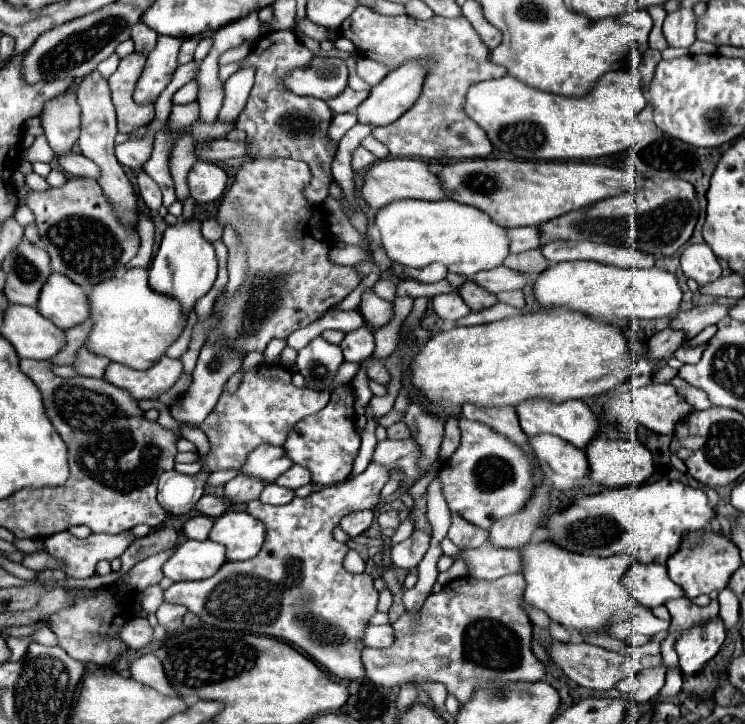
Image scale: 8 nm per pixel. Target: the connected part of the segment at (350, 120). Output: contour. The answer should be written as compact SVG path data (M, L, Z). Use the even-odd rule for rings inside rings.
M355 114L333 116L333 122L331 122L331 126L329 126L329 138L331 138L333 142L339 142L339 140L345 136L345 132L347 132L349 128L353 128L355 124L357 124L357 116L355 116Z

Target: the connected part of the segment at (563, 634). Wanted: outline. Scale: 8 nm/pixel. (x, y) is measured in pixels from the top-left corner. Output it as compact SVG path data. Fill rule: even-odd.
M551 622L551 636L553 636L553 640L555 640L555 642L563 642L563 644L573 642L571 632L567 632L563 626L557 626L555 622Z

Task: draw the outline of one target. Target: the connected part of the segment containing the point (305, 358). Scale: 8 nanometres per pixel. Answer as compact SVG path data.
M321 336L311 340L311 344L299 350L297 356L299 372L305 378L305 386L311 390L329 390L341 364L343 364L341 348L329 344Z

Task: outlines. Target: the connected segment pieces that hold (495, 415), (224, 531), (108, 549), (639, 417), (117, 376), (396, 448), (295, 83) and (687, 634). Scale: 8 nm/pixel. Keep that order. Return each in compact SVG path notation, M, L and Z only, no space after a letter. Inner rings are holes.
M463 404L463 416L469 420L479 420L491 428L495 428L495 432L505 434L507 438L511 438L513 442L517 442L529 456L533 456L529 444L527 444L527 436L519 426L517 420L517 412L513 406L497 406L497 408L479 408L475 404Z
M229 510L215 518L209 538L227 548L227 560L249 560L261 550L265 528L247 512Z
M131 530L121 534L91 534L83 540L67 532L59 532L45 538L45 550L65 562L63 572L67 576L89 578L95 574L95 564L99 560L119 558L133 540L135 534Z
M649 384L643 388L631 388L627 392L623 392L621 396L613 398L611 406L609 406L609 414L613 414L619 420L633 420L641 426L647 426L649 430L657 432L657 434L673 434L675 424L691 414L693 408L675 392L675 388L671 384Z
M163 356L157 360L157 364L153 364L147 370L131 370L123 364L113 362L107 366L103 378L119 388L129 390L139 400L149 400L167 392L181 372L181 360Z
M413 436L405 440L383 440L375 448L373 462L400 468L404 472L401 486L408 489L421 478L421 472L417 468L417 460L421 460L421 448Z
M315 56L307 66L287 72L281 82L297 96L329 100L347 86L347 66L341 58Z
M721 618L705 626L681 632L675 650L679 654L679 664L683 674L685 676L699 674L699 670L705 668L707 662L717 656L723 640L725 640L725 630Z

